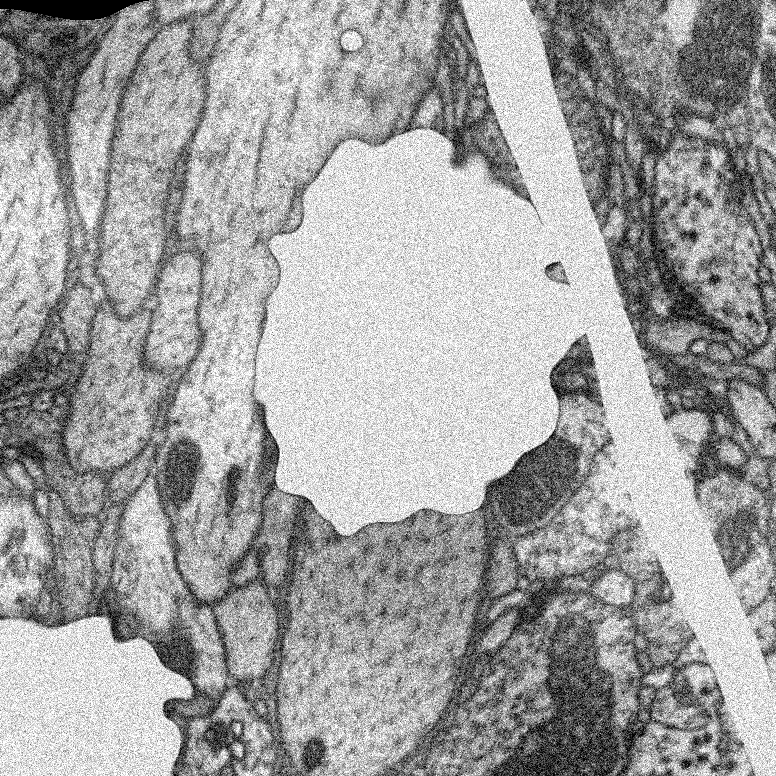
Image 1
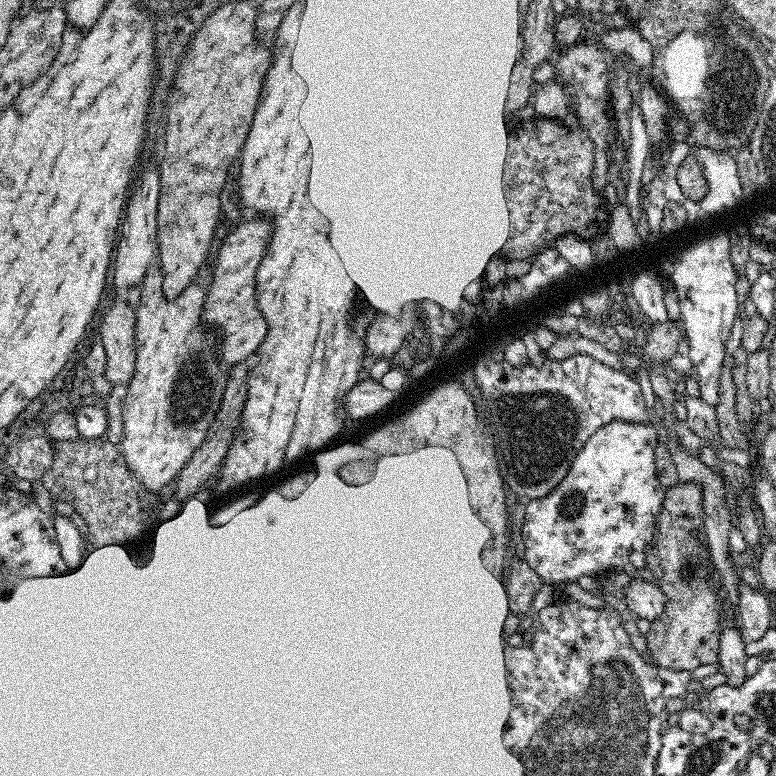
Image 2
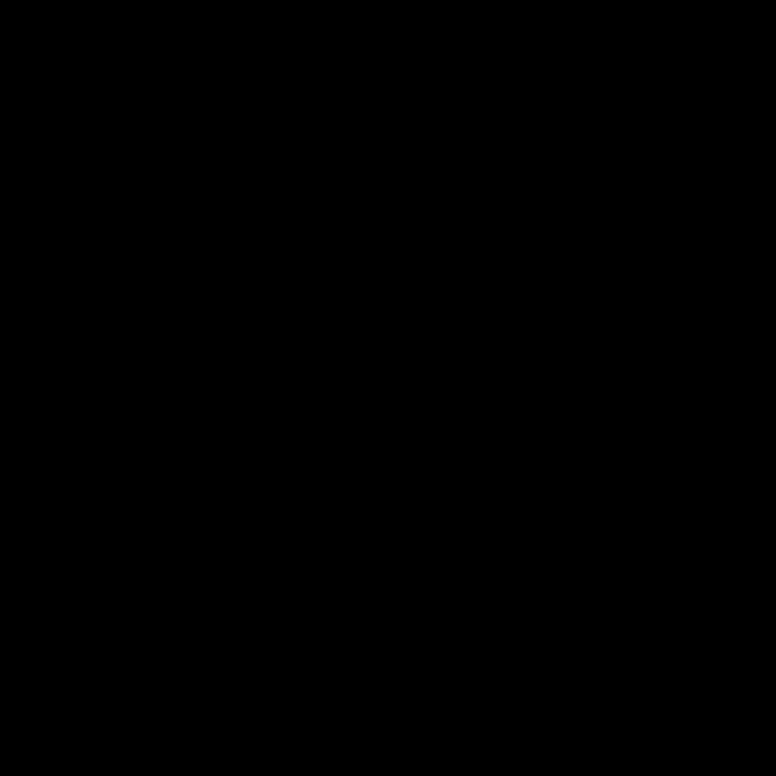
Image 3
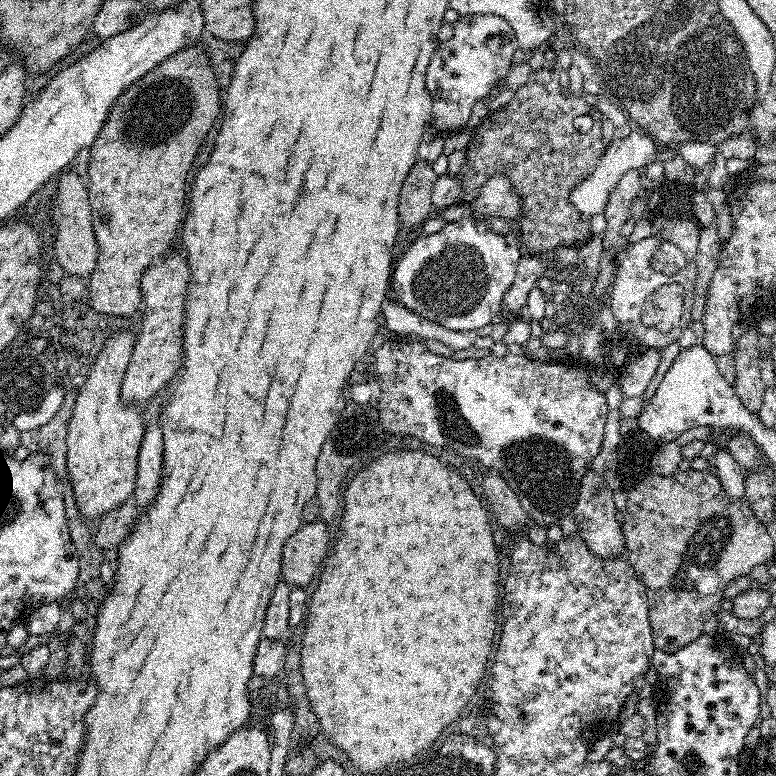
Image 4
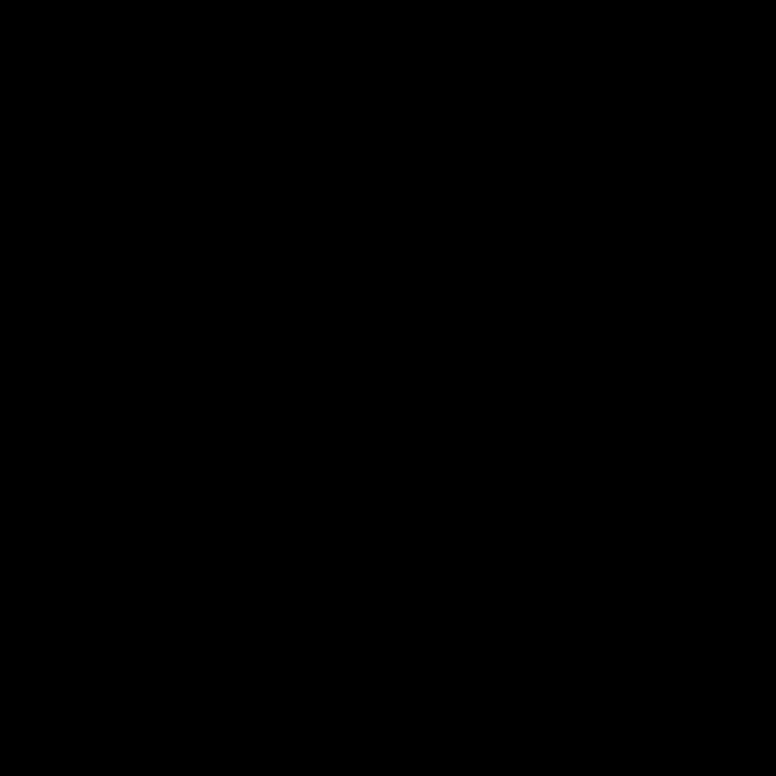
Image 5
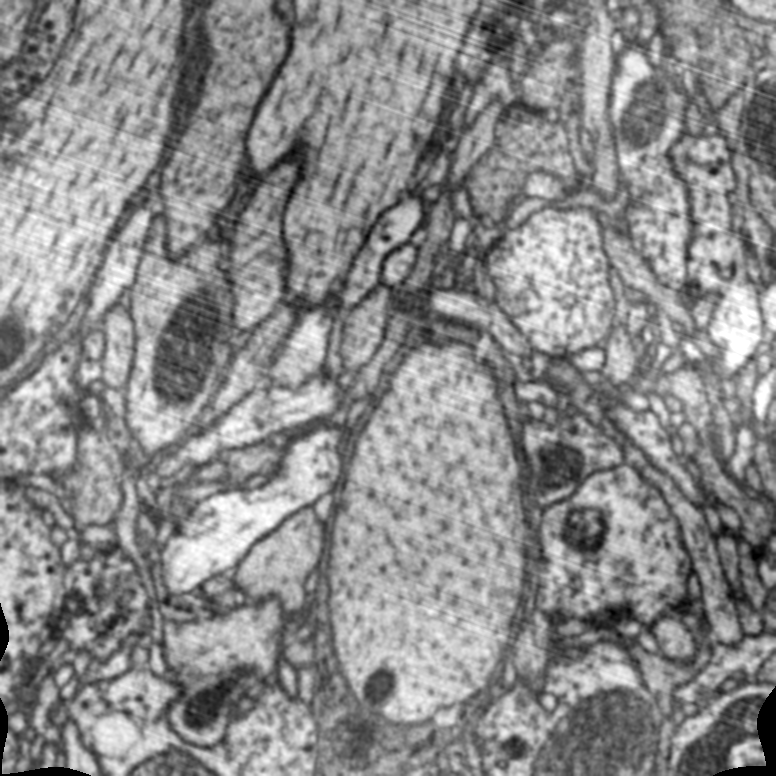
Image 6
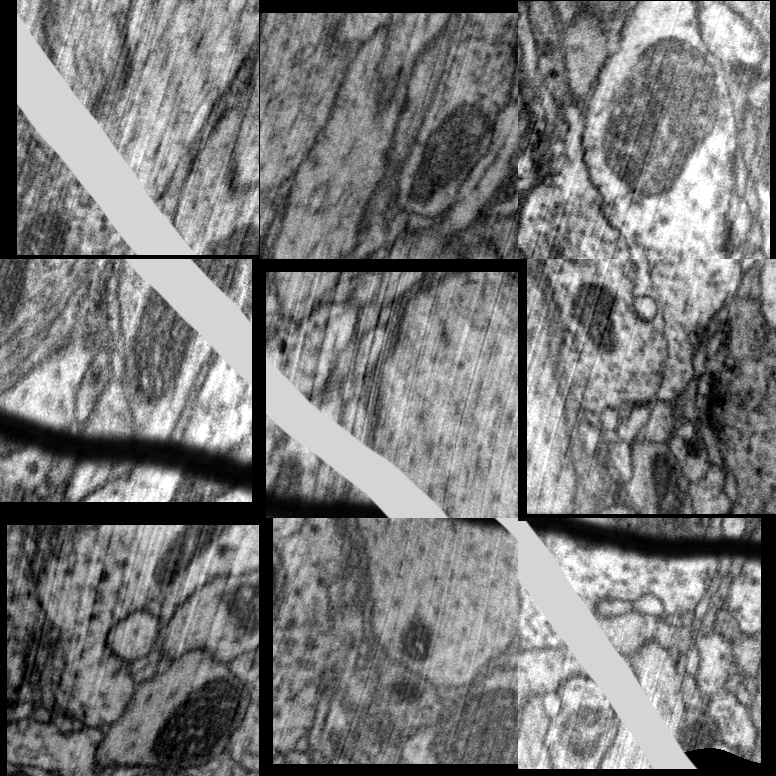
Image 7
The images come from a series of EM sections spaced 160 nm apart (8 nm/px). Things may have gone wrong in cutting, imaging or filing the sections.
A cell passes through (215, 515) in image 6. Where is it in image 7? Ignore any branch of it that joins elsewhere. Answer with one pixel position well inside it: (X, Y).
(132, 639)

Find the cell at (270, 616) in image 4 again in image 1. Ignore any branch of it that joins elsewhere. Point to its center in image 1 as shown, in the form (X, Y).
(152, 609)

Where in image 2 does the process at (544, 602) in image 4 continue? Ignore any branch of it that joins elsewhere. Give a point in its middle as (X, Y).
(564, 746)

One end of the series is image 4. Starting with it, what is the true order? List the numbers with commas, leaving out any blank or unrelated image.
4, 1, 2, 6, 7

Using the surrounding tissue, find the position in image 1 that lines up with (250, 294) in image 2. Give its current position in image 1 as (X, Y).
(211, 300)

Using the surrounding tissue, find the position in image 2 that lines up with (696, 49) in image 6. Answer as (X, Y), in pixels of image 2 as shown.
(706, 71)

